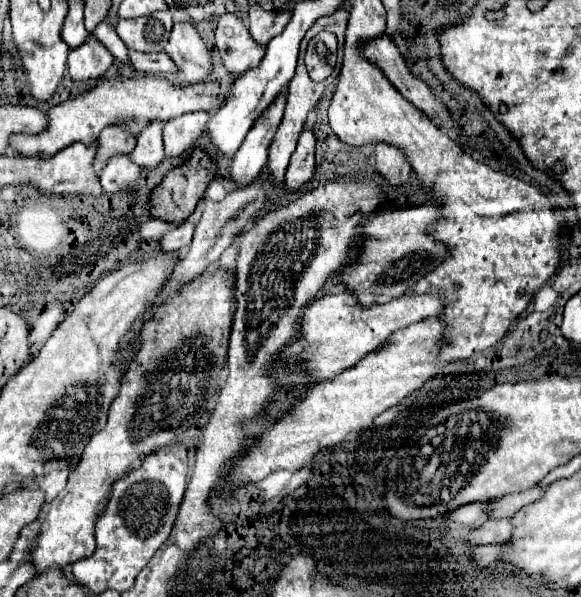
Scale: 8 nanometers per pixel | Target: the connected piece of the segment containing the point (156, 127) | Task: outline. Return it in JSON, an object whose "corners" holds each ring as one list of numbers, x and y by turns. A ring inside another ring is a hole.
{"corners":[[150,124,150,128,144,128,130,156,142,168,158,168,164,160,162,124]]}

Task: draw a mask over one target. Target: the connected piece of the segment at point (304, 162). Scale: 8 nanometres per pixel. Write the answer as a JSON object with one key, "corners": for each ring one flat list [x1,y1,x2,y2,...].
{"corners":[[306,126,300,134,298,148,294,150,290,164,286,168,286,184,290,190,298,190,304,182,308,182,314,176,316,168,316,136,312,126]]}

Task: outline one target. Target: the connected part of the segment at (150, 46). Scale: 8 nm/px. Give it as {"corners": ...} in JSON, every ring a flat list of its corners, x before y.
{"corners":[[166,10,142,18,120,20,116,32,128,48,140,52,160,52,168,44,168,36,172,32,172,14]]}

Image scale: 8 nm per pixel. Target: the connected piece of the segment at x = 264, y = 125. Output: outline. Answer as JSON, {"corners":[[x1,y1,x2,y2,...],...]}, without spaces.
{"corners":[[286,90,266,108,266,112,254,122,248,136,244,138,240,150,232,158,230,178,238,188,248,186,268,162,268,146,276,134,276,128,282,120,286,104]]}

